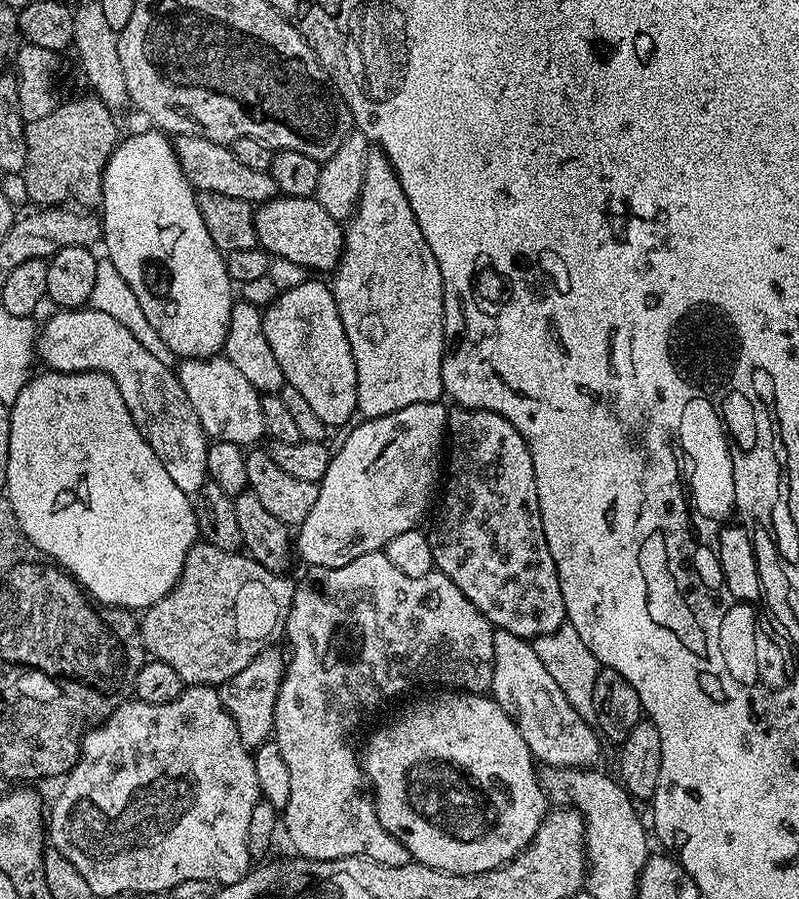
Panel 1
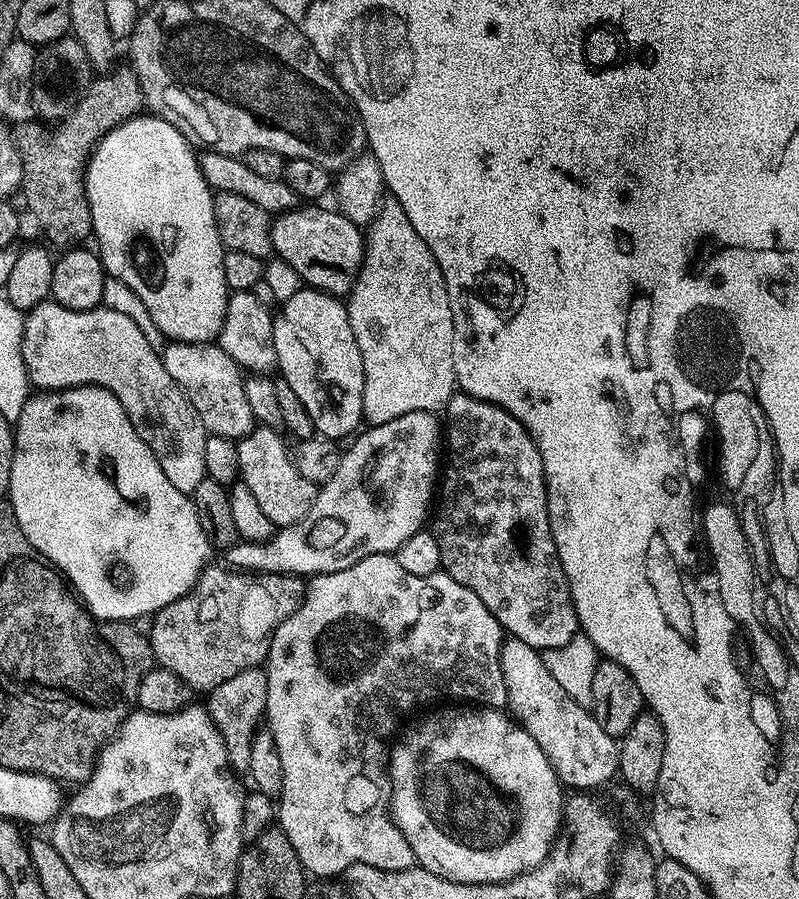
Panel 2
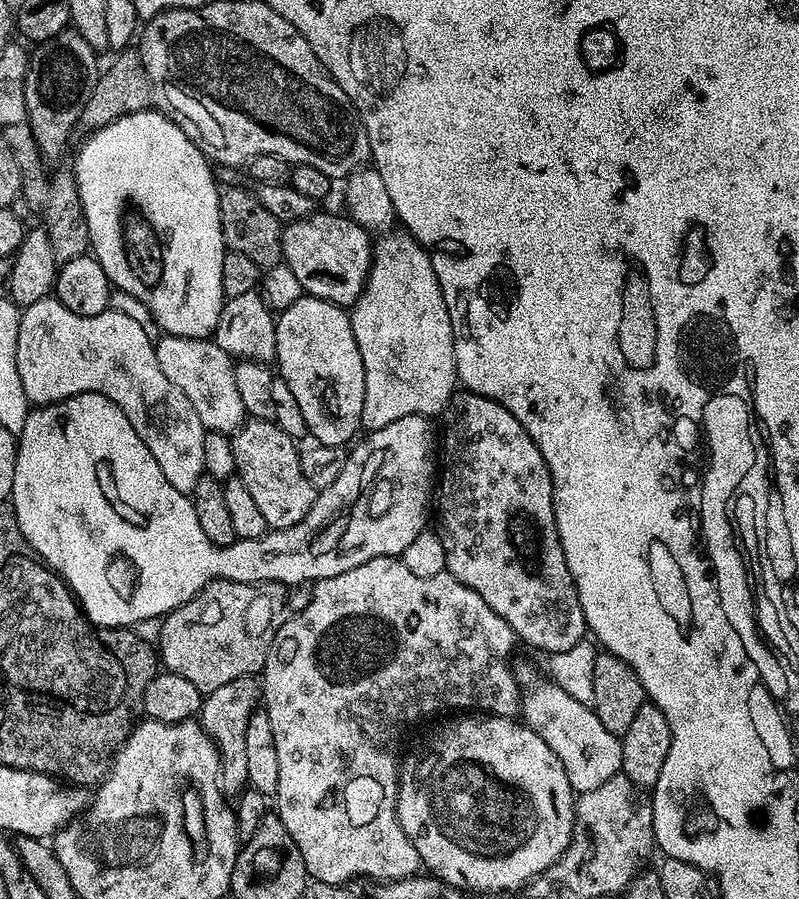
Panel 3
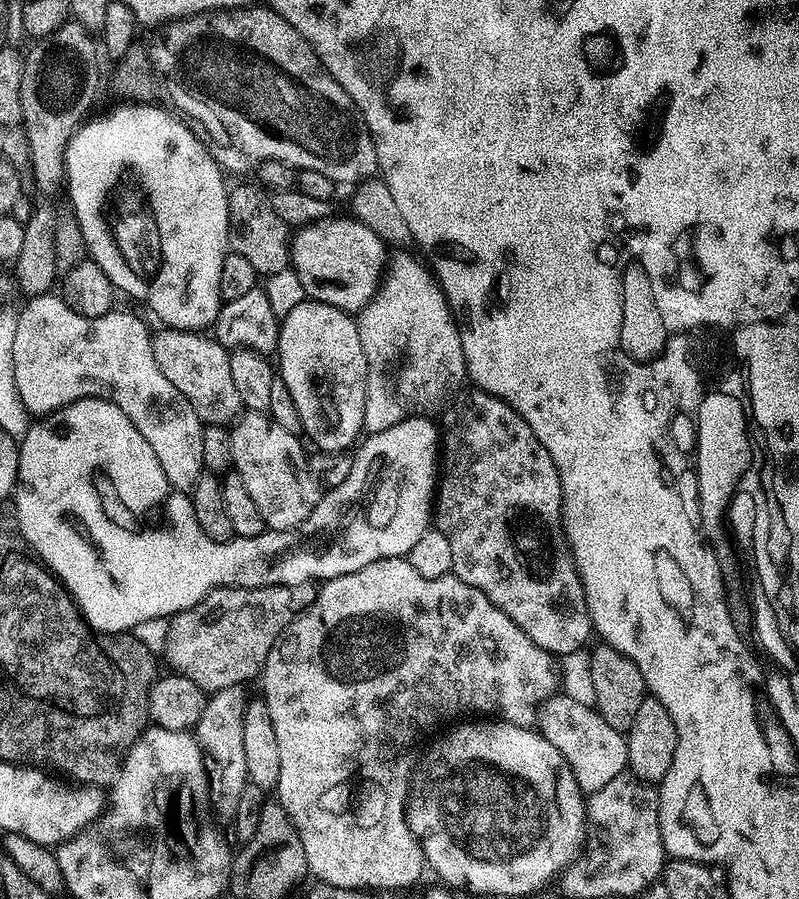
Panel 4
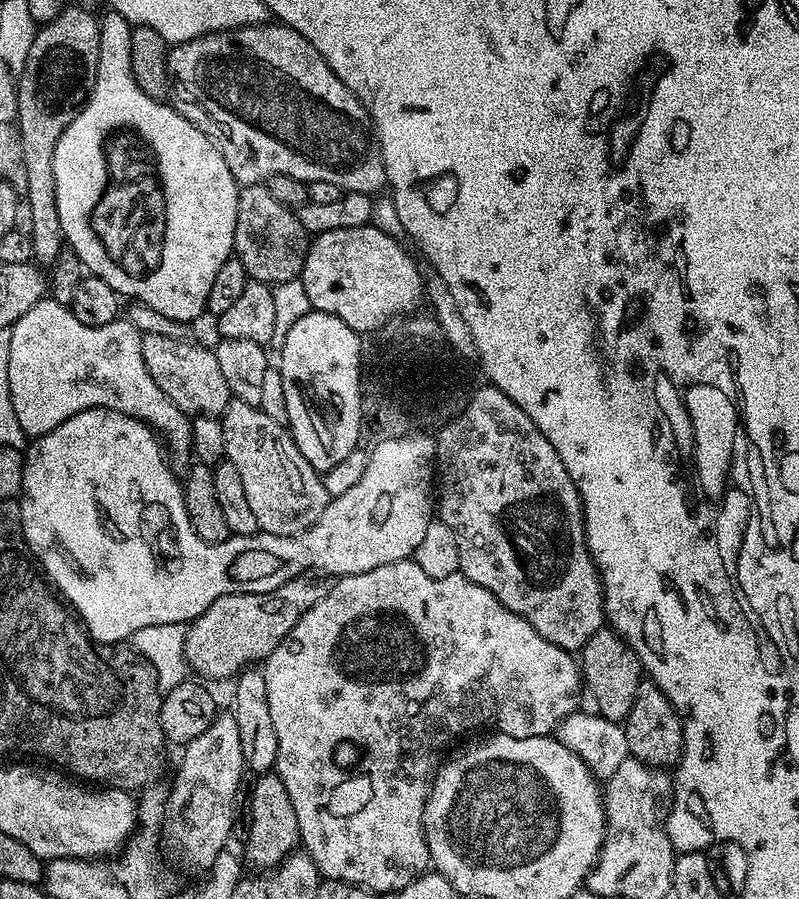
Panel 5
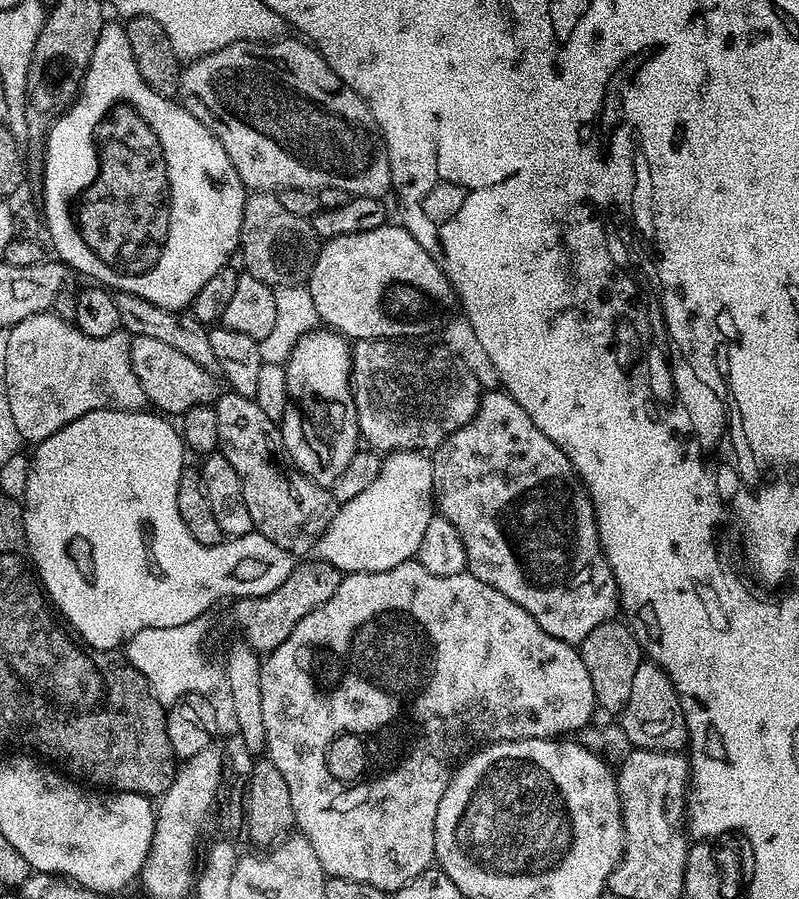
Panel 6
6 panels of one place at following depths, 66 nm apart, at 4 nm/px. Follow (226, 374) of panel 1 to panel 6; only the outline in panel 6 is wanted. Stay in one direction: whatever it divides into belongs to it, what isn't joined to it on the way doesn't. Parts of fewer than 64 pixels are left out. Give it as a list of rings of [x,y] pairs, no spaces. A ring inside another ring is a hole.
[[[134,336],[131,342],[130,362],[134,366],[134,374],[138,374],[138,382],[142,382],[142,390],[146,390],[149,405],[164,414],[183,414],[194,406],[215,401],[218,395],[217,377],[198,366],[198,362],[186,358],[186,354],[174,350],[174,346],[166,346],[166,342],[161,342],[159,338]]]

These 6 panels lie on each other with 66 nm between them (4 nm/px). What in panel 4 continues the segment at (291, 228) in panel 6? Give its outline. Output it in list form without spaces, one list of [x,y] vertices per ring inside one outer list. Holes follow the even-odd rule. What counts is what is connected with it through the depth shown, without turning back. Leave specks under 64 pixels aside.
[[[233,183],[228,189],[228,247],[250,261],[257,277],[267,278],[290,266],[290,228],[275,214],[265,189],[252,184]]]

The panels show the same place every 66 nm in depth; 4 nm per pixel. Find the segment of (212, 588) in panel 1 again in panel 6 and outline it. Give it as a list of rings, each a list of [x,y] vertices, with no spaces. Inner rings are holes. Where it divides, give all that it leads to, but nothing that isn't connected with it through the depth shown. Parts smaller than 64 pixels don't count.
[[[319,558],[311,559],[305,564],[297,563],[278,590],[265,596],[245,596],[235,601],[236,624],[244,631],[243,639],[257,652],[270,654],[275,648],[282,646],[282,642],[290,638],[294,626],[298,626],[298,622],[306,618],[306,614],[318,610],[322,602],[330,602],[330,598],[334,598],[334,590],[338,590],[342,573],[330,562]]]

